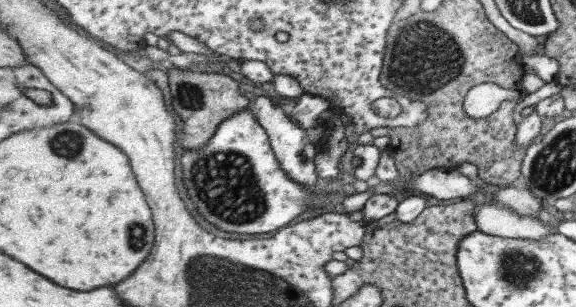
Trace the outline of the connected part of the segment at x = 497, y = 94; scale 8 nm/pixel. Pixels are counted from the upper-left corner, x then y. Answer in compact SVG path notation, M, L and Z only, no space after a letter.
M496 83L476 84L464 96L462 108L466 115L472 119L486 118L496 112L503 104L514 101L519 102L528 96L528 92L518 89L502 88Z

